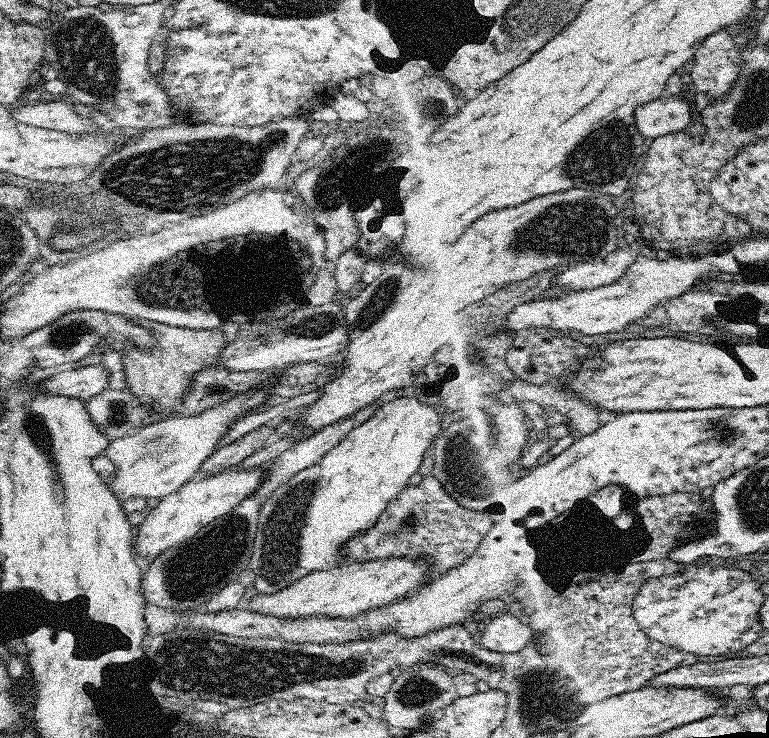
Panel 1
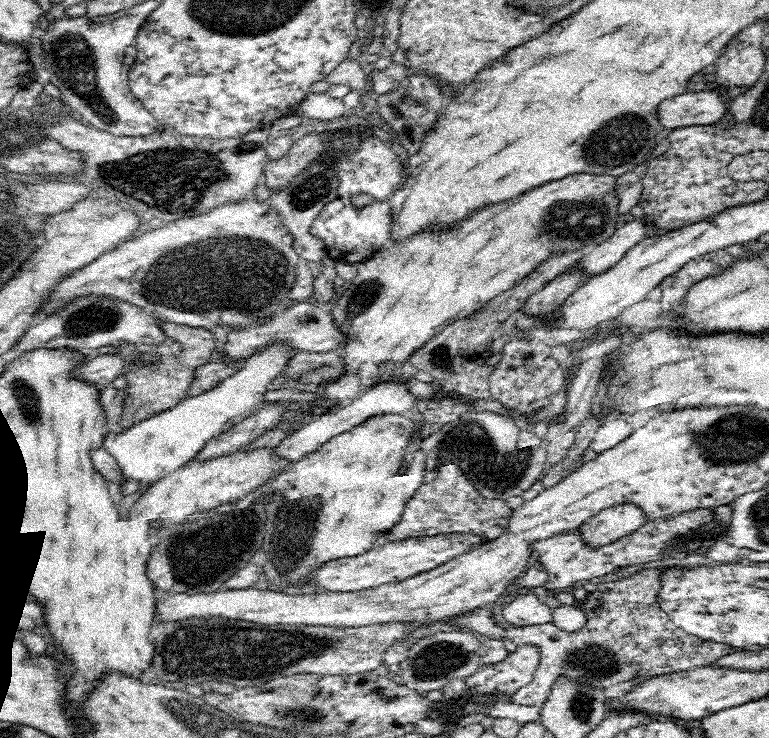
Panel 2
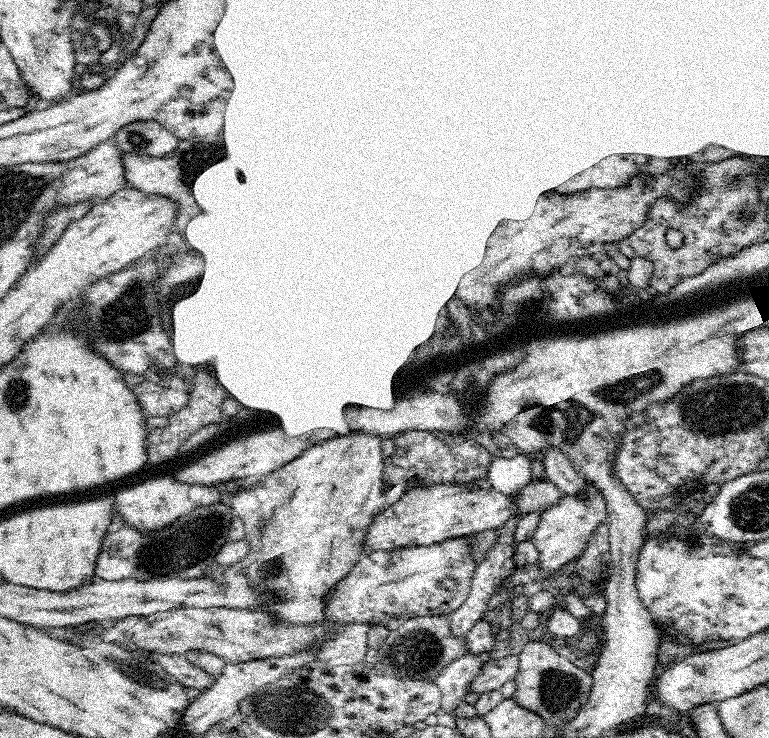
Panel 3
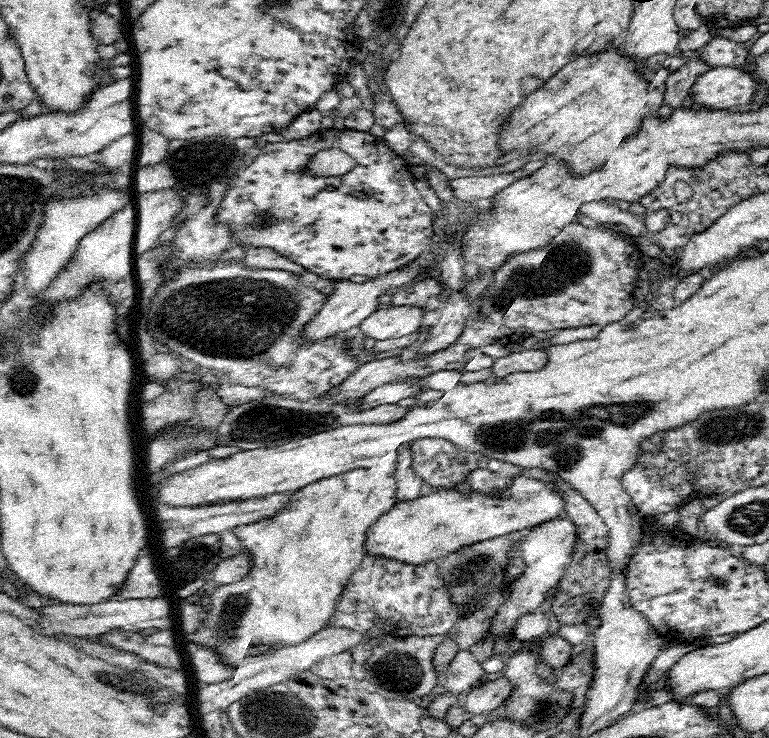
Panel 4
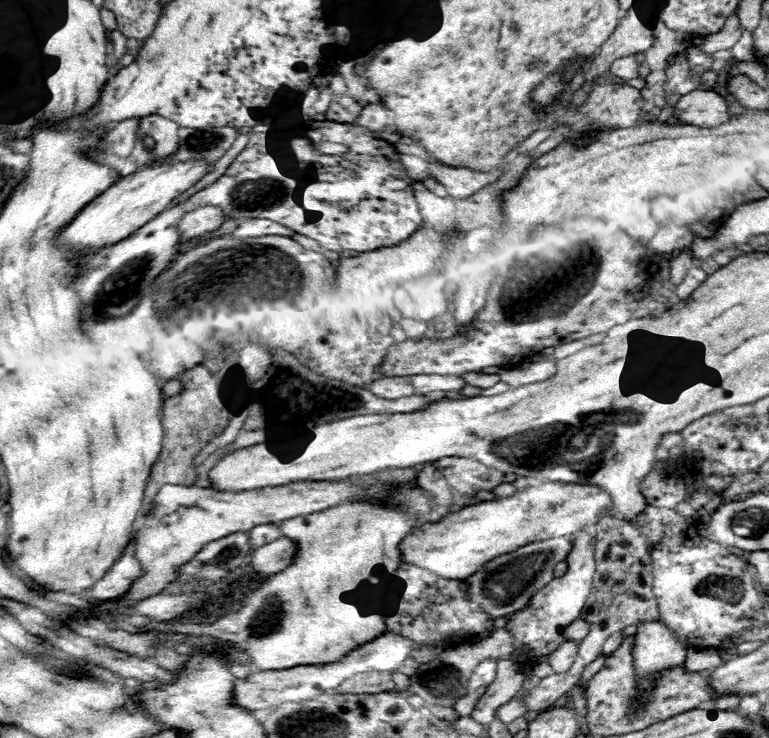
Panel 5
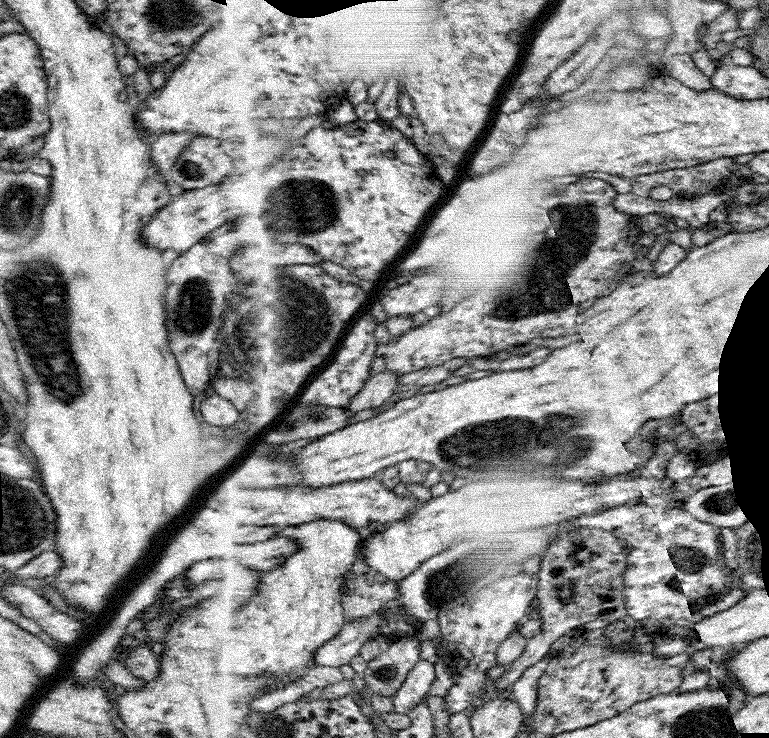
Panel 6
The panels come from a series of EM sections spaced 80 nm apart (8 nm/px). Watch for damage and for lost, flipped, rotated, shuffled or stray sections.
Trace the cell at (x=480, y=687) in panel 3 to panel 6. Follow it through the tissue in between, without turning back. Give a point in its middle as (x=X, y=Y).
(x=580, y=584)

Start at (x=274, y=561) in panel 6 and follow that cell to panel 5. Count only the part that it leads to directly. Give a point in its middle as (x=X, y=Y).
(x=272, y=558)

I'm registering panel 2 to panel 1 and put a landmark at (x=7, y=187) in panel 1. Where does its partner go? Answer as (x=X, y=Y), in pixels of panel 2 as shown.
(x=13, y=187)

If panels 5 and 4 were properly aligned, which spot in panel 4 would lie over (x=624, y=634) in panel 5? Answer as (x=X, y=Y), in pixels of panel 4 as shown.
(x=594, y=628)

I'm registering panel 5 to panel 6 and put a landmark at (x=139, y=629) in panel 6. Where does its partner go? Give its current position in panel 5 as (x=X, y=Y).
(x=152, y=617)

